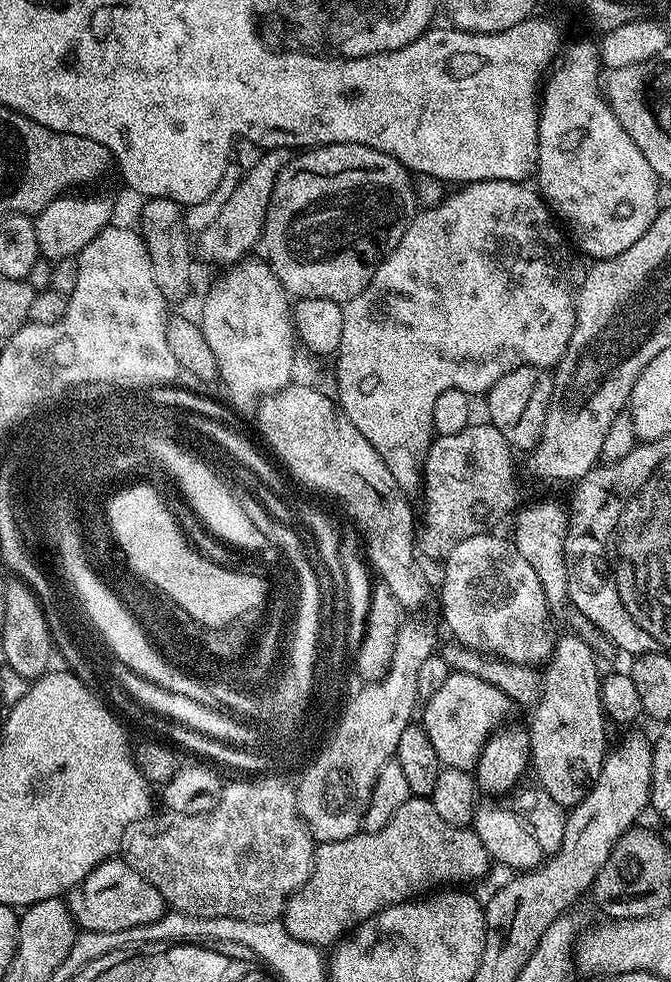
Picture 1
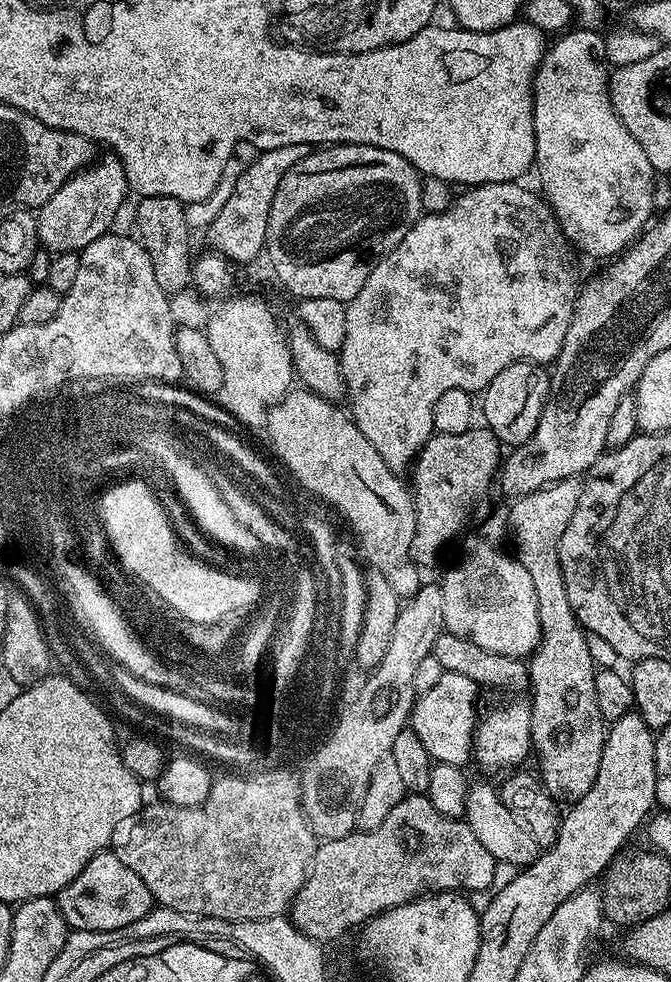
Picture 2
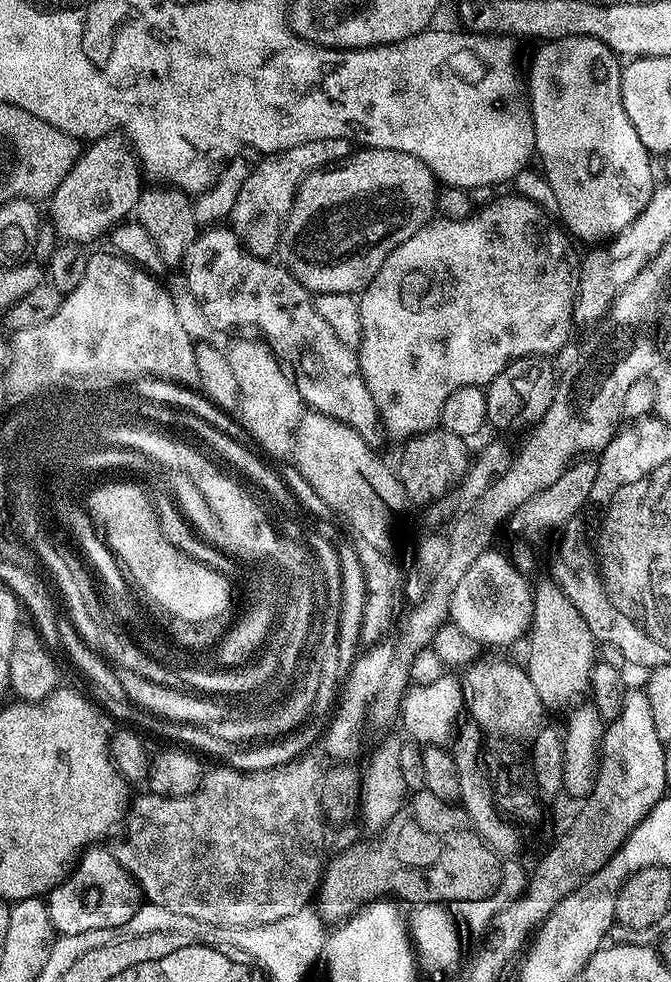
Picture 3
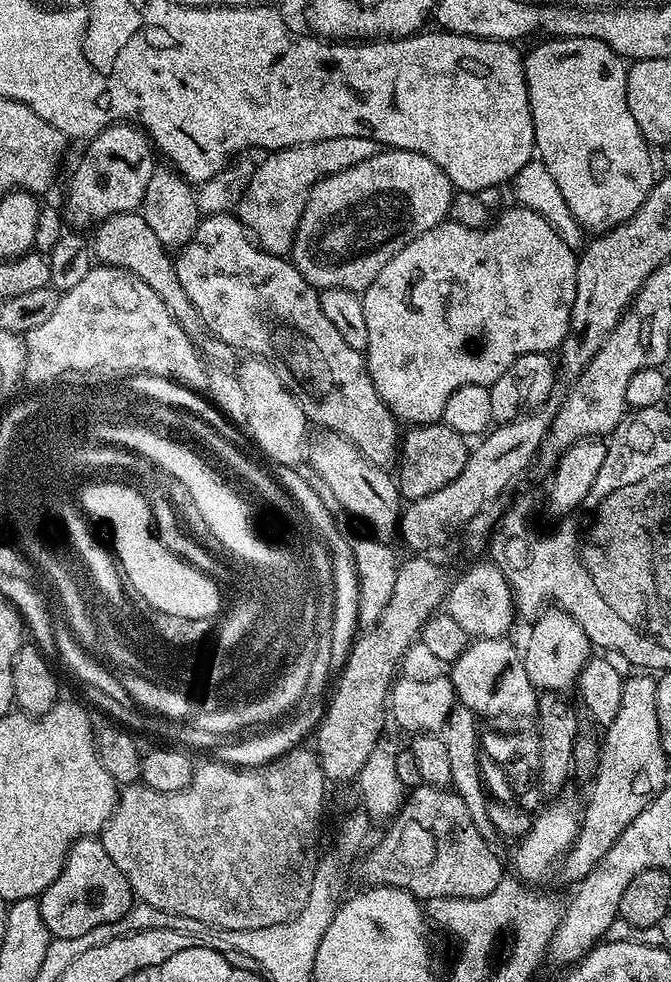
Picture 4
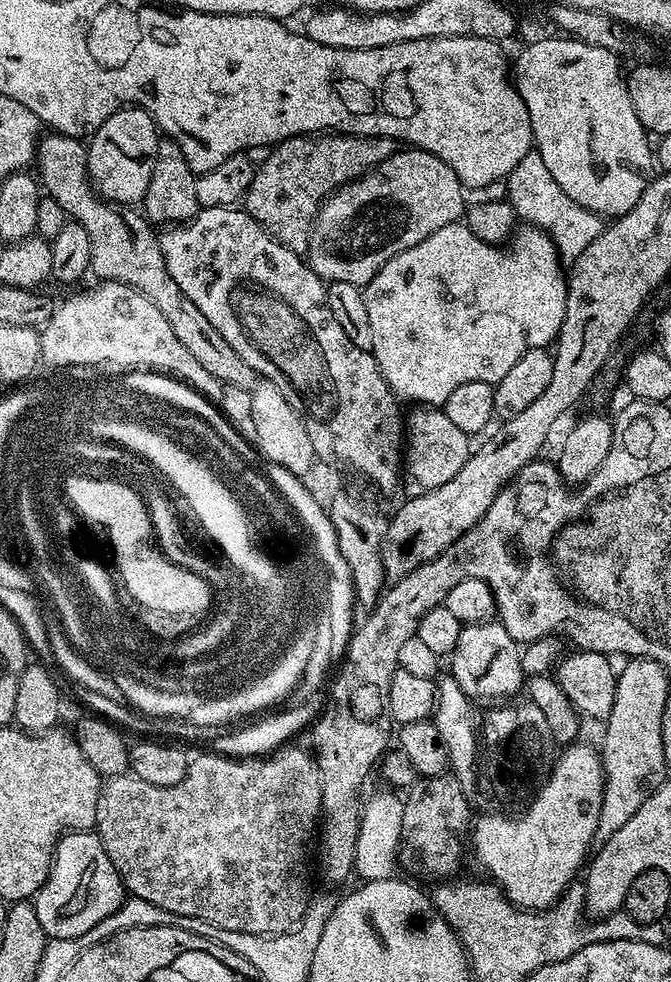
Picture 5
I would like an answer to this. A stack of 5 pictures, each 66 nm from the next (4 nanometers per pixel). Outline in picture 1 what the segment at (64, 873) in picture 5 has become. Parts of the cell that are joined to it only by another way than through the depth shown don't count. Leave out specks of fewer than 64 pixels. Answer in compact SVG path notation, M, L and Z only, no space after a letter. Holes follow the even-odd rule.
M123 858L103 860L79 886L67 893L66 903L72 911L72 919L83 931L130 930L134 926L146 926L158 922L166 911L162 894L128 865Z

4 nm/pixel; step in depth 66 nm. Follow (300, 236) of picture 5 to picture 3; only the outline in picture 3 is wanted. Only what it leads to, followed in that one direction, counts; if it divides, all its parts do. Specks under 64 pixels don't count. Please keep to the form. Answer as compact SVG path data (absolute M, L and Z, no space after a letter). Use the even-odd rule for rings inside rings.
M346 140L302 142L290 150L265 155L261 159L264 161L249 171L246 182L242 182L242 190L238 190L238 202L234 202L230 227L251 256L272 258L277 255L284 217L288 215L296 189L300 187L305 176L309 176L316 169L324 169L343 161L349 152L350 144Z

